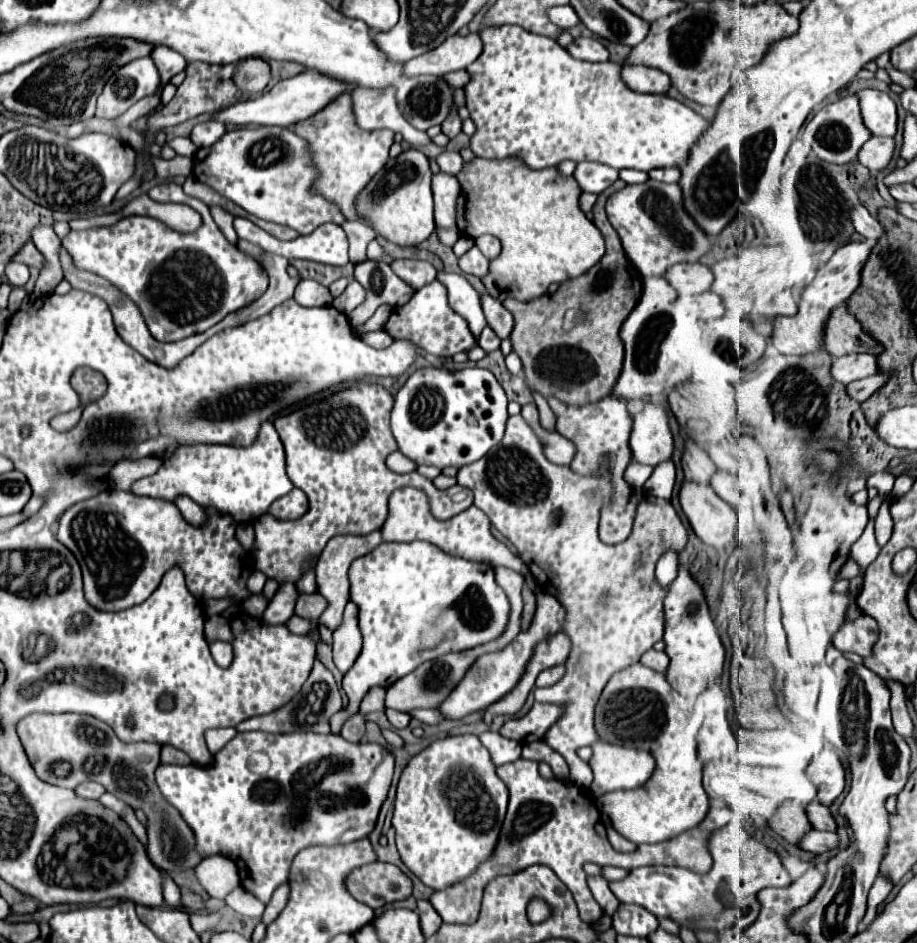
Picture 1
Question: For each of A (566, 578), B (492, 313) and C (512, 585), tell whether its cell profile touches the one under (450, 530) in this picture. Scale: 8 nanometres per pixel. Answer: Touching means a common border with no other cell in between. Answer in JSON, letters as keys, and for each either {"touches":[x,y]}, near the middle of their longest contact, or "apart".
{"A":{"touches":[517,554]},"B":"apart","C":{"touches":[510,568]}}

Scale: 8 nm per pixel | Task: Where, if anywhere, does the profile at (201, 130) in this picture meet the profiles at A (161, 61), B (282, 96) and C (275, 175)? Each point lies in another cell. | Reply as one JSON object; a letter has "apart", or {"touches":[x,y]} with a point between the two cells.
{"A":"apart","B":{"touches":[219,121]},"C":{"touches":[214,142]}}

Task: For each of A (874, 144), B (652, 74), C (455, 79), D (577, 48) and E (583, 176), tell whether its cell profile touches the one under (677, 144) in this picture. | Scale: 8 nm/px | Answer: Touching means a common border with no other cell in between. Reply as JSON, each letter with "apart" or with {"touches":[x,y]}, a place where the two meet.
{"A":"apart","B":{"touches":[635,89]},"C":{"touches":[470,77]},"D":{"touches":[584,59]},"E":{"touches":[600,163]}}

